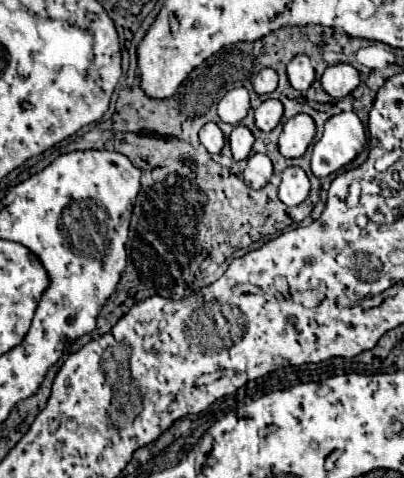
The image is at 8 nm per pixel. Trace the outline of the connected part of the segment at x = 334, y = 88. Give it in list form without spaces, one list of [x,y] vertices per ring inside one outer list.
[[[334,64],[326,68],[320,82],[324,92],[328,92],[332,98],[344,98],[356,90],[360,84],[360,74],[352,64]]]

